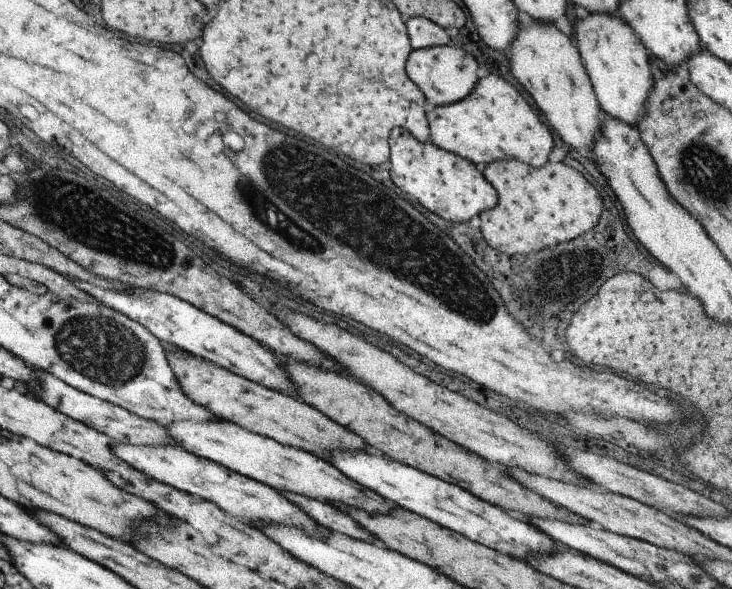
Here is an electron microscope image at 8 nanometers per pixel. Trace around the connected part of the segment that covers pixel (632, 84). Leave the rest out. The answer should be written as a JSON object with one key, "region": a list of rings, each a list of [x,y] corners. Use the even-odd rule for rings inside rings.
{"region":[[[585,10],[578,11],[574,20],[572,32],[576,40],[576,49],[581,57],[585,72],[593,87],[597,102],[602,113],[621,119],[623,122],[636,126],[636,122],[642,117],[644,102],[652,85],[652,76],[647,63],[646,48],[641,39],[633,32],[633,29],[618,15],[594,12],[589,14]]]}

